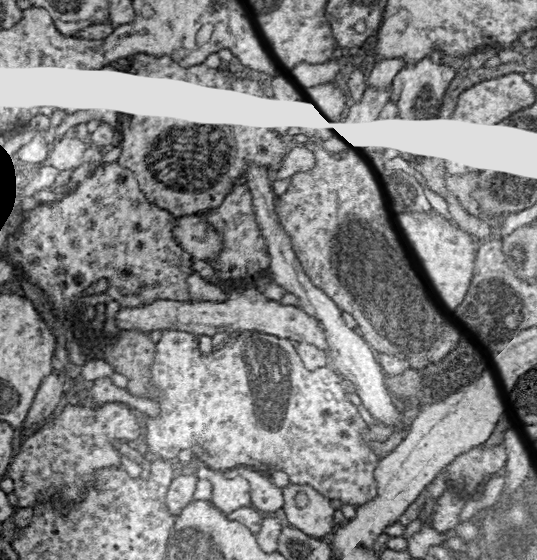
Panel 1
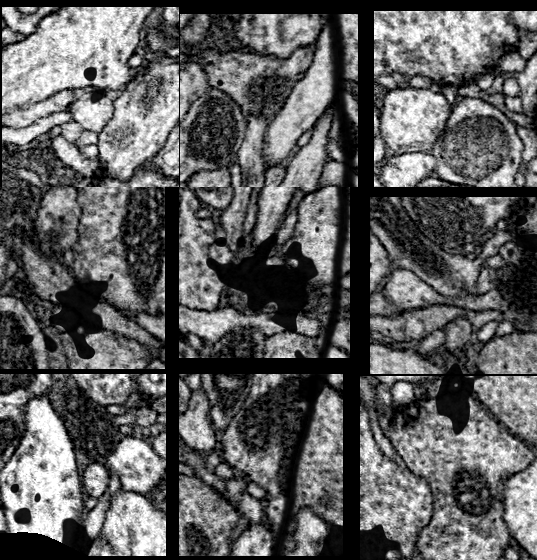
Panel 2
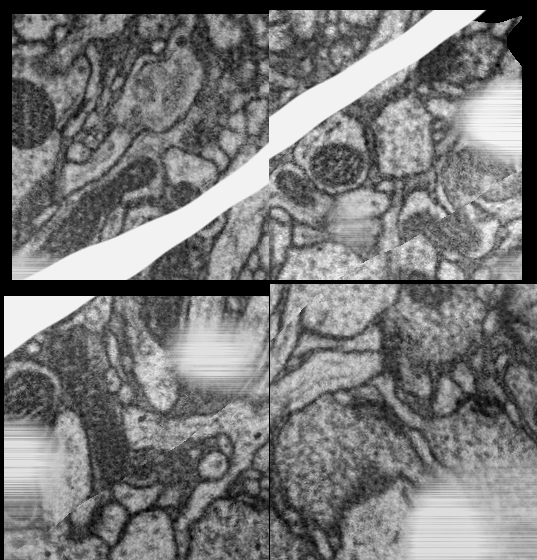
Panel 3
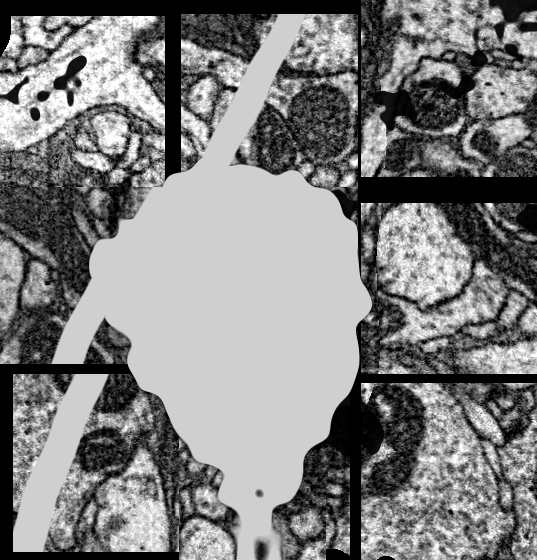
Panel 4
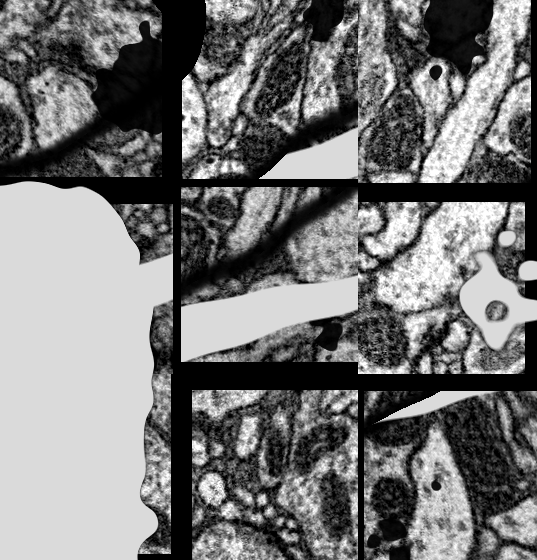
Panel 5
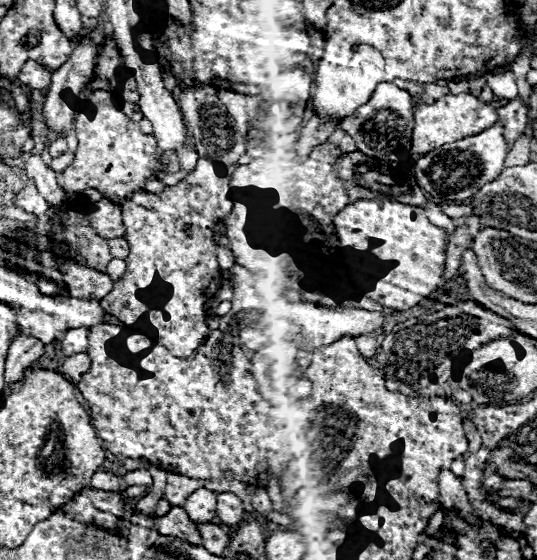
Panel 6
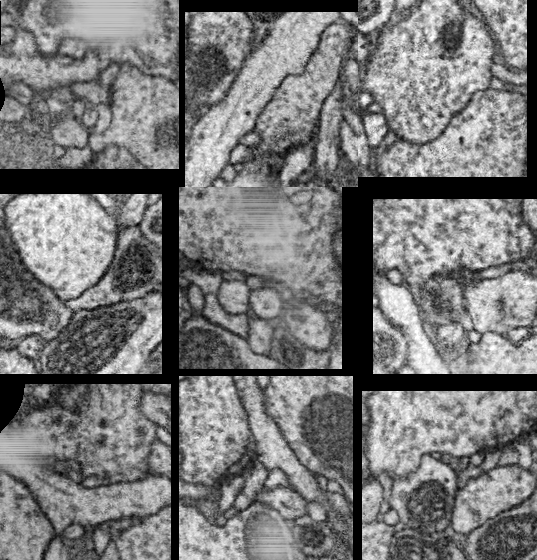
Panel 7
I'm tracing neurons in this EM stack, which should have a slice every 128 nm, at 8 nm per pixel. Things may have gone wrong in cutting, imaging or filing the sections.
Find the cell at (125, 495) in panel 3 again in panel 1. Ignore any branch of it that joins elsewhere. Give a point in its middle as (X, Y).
(270, 530)

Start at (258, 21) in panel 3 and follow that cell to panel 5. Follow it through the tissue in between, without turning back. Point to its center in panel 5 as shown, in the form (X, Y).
(431, 85)

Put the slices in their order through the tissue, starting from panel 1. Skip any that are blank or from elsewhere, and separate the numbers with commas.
1, 7, 6, 4, 2, 5, 3

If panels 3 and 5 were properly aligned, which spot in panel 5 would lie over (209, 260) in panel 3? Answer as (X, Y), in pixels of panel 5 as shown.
(219, 243)

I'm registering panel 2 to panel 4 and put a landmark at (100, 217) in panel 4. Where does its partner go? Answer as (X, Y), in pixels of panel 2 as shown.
(60, 211)

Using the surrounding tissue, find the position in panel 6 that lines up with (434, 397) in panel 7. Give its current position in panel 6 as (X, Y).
(398, 19)

